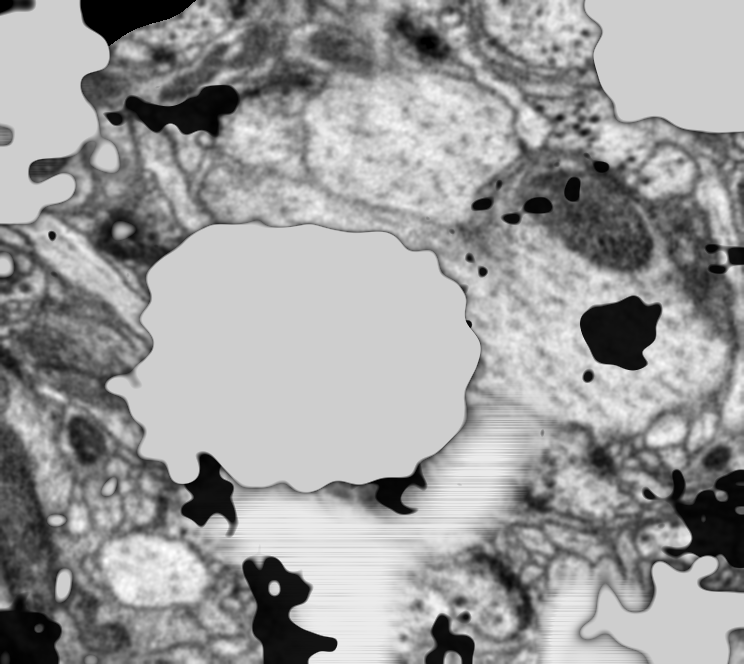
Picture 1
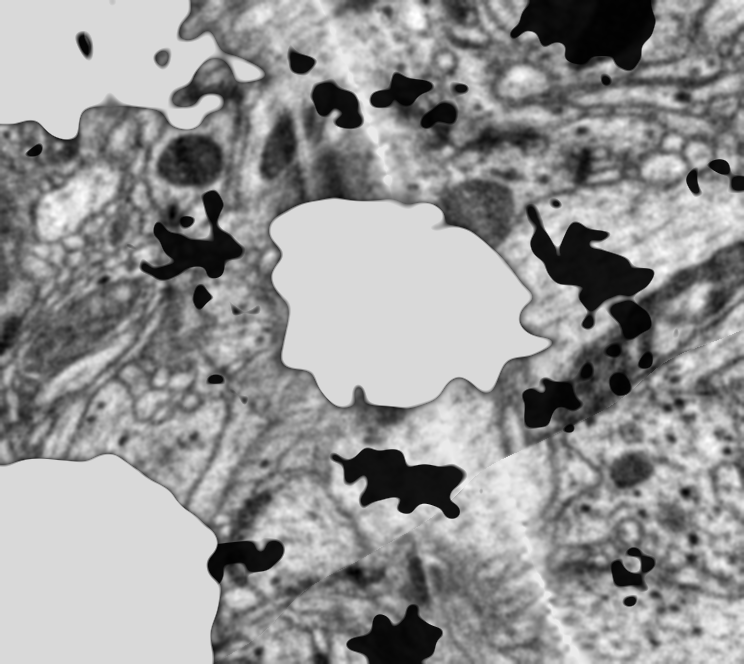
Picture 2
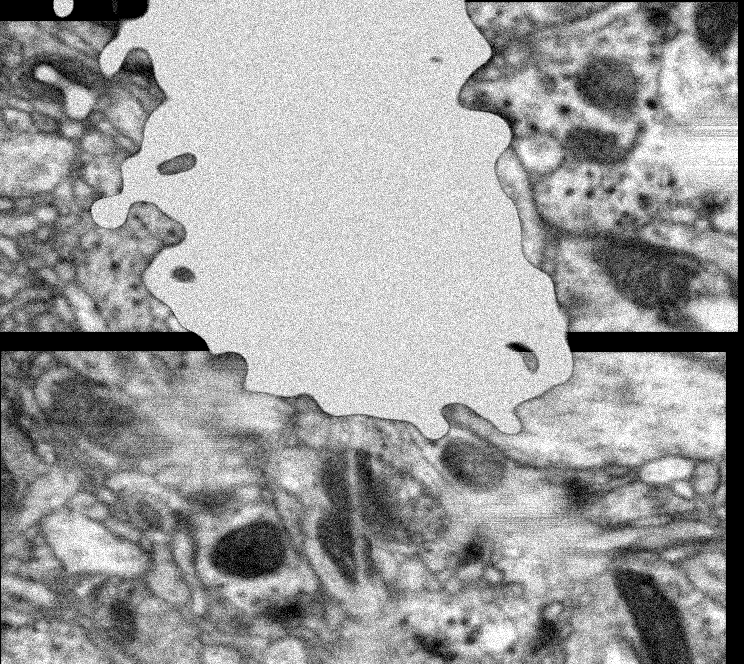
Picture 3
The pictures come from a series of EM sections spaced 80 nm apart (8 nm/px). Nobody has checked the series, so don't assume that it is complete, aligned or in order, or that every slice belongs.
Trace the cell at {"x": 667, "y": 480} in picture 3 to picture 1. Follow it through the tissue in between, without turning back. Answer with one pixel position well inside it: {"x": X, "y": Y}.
{"x": 671, "y": 429}

